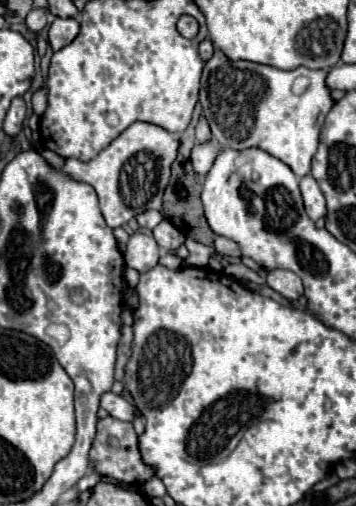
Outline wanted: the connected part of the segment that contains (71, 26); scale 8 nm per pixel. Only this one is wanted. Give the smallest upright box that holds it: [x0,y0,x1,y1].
[50,18,80,50]

